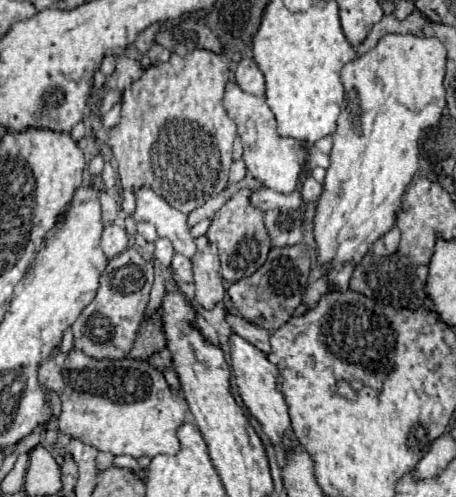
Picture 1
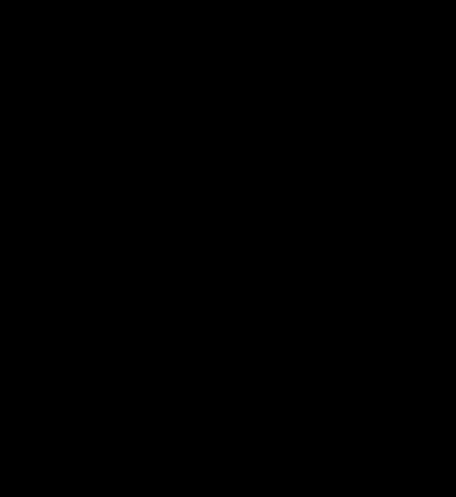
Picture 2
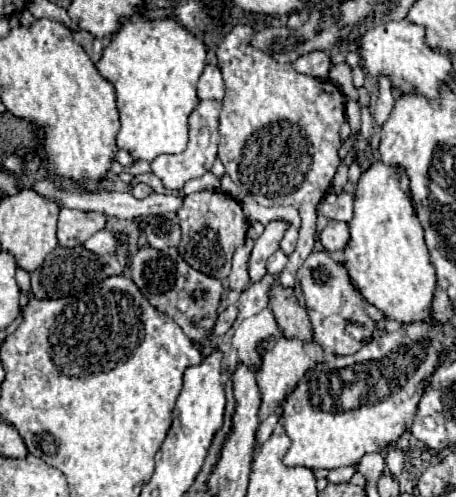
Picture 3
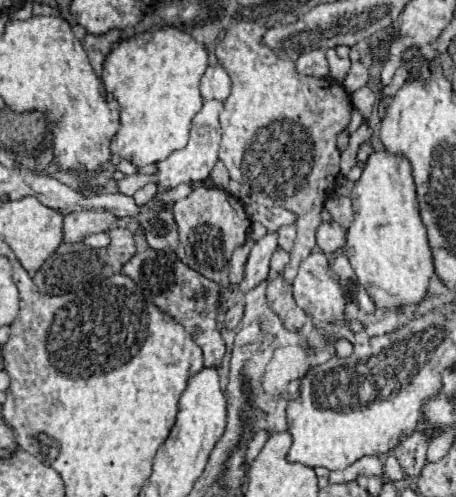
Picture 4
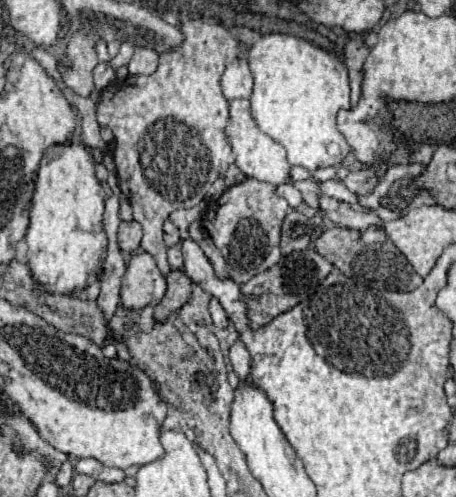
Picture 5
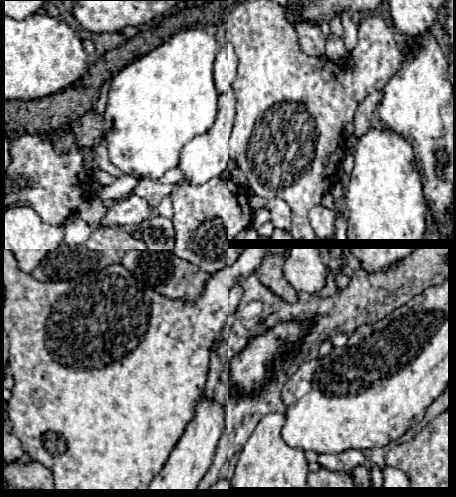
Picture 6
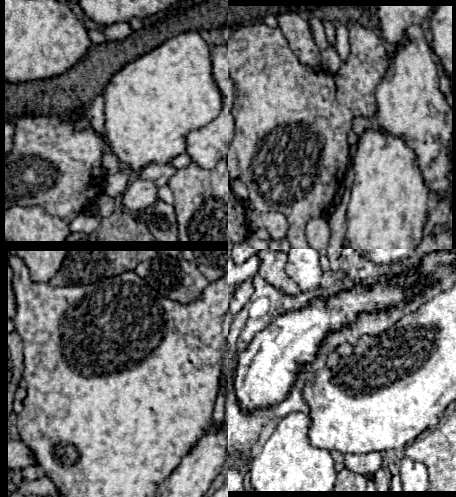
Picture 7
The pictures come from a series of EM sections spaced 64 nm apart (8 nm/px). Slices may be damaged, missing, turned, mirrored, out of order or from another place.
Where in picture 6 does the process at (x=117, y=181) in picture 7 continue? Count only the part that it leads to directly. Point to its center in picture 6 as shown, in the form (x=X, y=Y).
(x=124, y=188)

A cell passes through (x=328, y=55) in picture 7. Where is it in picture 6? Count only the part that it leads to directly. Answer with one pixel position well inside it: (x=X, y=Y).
(x=335, y=47)

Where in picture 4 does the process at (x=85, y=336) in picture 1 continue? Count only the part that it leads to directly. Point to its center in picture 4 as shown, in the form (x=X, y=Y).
(x=318, y=290)

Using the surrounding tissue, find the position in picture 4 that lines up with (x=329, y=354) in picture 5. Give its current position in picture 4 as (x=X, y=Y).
(x=126, y=354)

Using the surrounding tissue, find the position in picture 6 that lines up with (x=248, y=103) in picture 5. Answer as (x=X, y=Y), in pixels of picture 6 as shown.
(x=216, y=99)

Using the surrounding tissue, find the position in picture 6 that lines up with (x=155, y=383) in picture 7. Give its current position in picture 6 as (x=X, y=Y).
(x=143, y=378)

